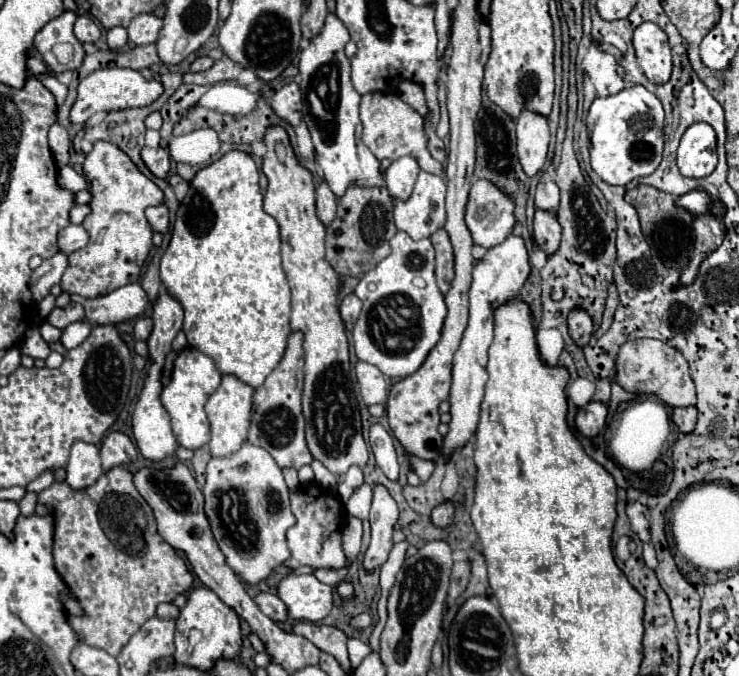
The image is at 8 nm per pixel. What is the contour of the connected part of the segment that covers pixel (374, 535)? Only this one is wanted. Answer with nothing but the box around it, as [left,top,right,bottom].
[363,485,399,573]

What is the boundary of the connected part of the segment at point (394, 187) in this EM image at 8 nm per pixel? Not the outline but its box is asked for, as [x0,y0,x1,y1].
[385,155,419,201]

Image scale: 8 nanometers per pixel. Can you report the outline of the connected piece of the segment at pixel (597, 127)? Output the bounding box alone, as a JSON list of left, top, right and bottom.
[587,85,663,185]

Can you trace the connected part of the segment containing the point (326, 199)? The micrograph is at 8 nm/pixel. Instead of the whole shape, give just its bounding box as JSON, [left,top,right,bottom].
[317,181,335,225]

